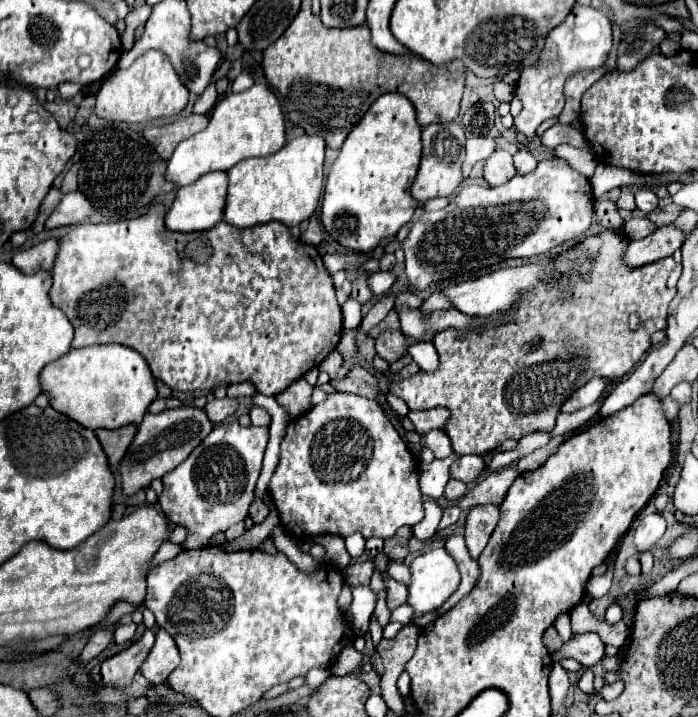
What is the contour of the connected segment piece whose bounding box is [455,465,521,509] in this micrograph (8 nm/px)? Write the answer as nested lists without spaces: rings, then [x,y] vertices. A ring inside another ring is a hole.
[[[509,465],[497,473],[491,473],[481,483],[477,483],[471,491],[467,491],[455,505],[459,505],[461,509],[471,509],[475,505],[487,505],[487,503],[499,505],[519,475],[521,473],[513,465]]]

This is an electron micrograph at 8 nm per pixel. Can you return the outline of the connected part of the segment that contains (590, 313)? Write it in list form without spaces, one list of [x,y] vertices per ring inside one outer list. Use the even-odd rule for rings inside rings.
[[[605,231],[601,235],[585,237],[575,247],[567,249],[567,259],[559,267],[559,277],[547,287],[539,287],[531,299],[523,299],[515,311],[515,323],[507,327],[495,327],[495,331],[473,331],[463,337],[457,337],[455,331],[443,331],[433,339],[433,345],[439,353],[437,373],[419,371],[411,379],[389,383],[389,391],[401,397],[409,409],[449,409],[451,417],[443,431],[451,439],[453,451],[457,455],[485,455],[501,447],[503,441],[519,441],[531,431],[553,431],[555,419],[561,411],[561,405],[581,389],[589,379],[621,379],[629,373],[651,347],[651,333],[665,331],[669,303],[675,297],[675,289],[667,287],[667,277],[675,267],[673,257],[659,259],[657,263],[643,265],[639,269],[623,267],[621,253],[623,245],[629,243],[625,235],[615,231]],[[631,313],[637,313],[641,323],[637,331],[627,327]],[[533,337],[541,337],[543,343],[539,349],[527,353],[525,343]]]

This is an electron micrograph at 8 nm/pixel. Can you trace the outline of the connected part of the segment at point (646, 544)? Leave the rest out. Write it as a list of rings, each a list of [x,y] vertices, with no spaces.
[[[651,513],[641,517],[637,529],[635,529],[635,547],[637,547],[637,557],[641,553],[651,551],[651,547],[663,537],[665,533],[665,519],[659,513]]]

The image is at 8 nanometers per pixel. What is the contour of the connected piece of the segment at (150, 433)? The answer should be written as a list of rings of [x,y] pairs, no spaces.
[[[177,407],[177,409],[167,409],[157,415],[147,413],[137,427],[137,435],[131,443],[131,451],[125,453],[119,473],[121,473],[121,491],[125,495],[133,495],[135,491],[147,487],[153,479],[161,479],[165,473],[173,471],[177,465],[181,465],[189,453],[211,433],[213,425],[207,419],[203,409],[197,407]]]

